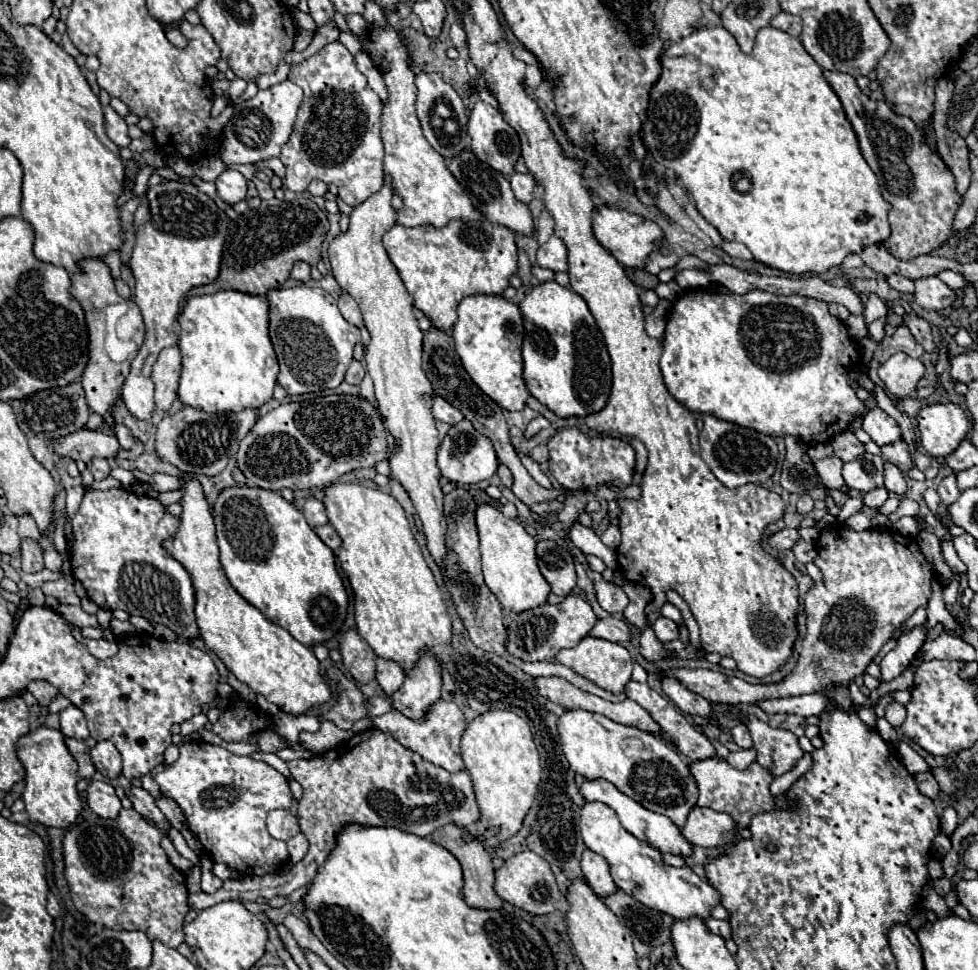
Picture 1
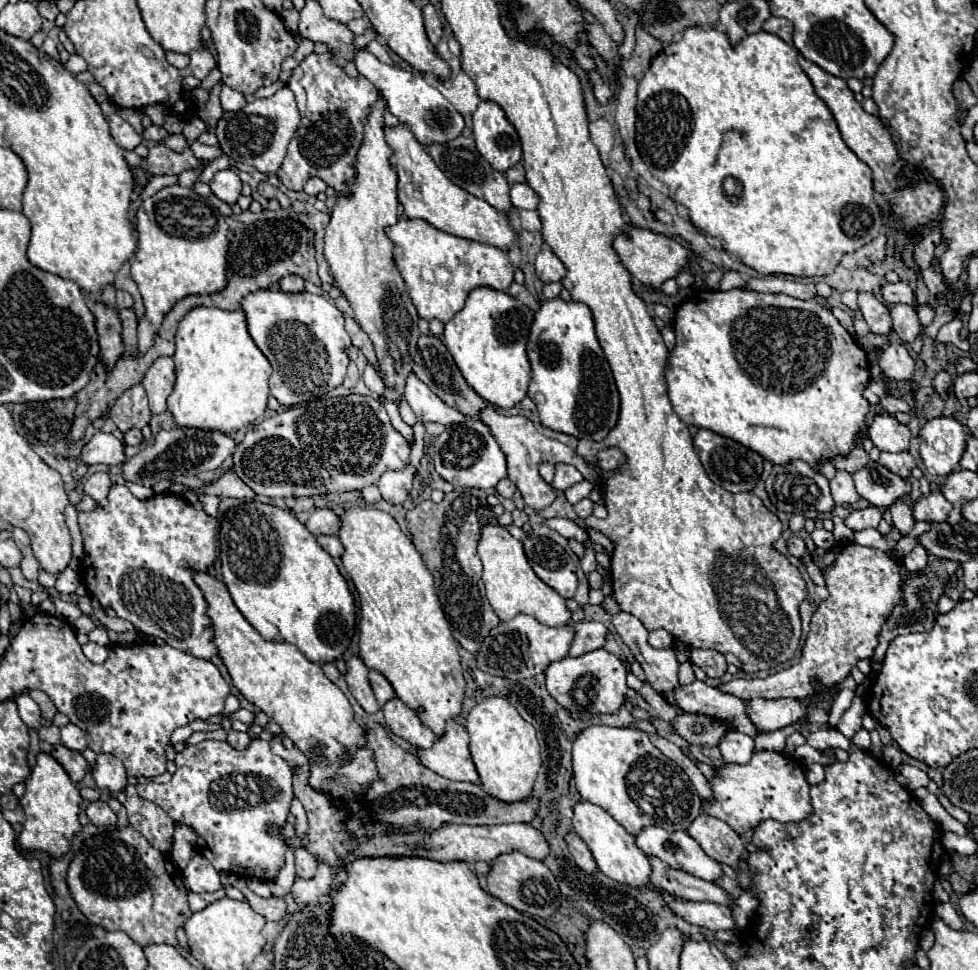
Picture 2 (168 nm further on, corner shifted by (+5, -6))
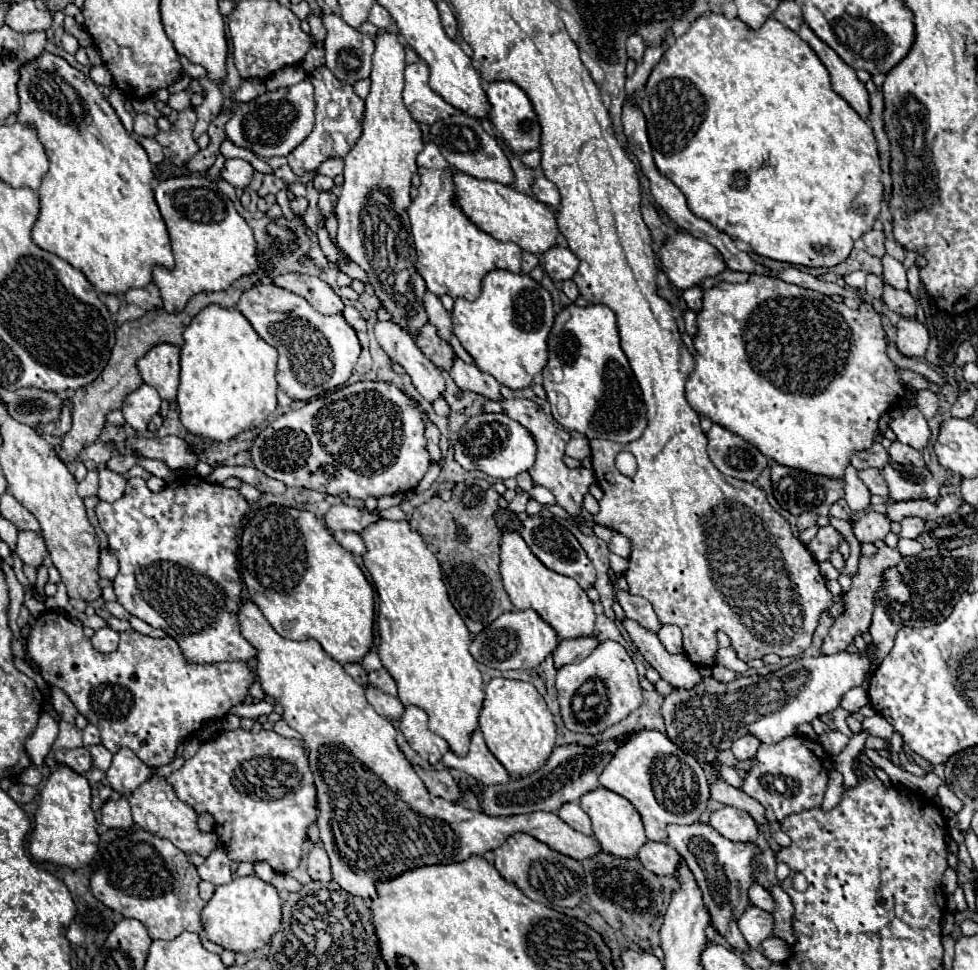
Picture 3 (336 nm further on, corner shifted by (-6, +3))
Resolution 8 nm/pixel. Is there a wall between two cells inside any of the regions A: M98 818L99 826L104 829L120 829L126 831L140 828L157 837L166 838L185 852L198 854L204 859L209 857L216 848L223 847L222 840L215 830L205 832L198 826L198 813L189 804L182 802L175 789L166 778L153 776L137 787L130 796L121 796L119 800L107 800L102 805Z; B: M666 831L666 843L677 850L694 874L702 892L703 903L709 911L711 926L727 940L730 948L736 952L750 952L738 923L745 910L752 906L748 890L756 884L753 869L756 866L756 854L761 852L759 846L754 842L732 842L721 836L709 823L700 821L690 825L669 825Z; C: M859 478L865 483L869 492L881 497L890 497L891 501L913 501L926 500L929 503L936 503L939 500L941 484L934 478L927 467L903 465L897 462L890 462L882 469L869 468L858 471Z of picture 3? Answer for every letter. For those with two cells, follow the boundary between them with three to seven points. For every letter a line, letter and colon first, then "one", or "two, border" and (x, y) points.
A: two, border (128, 797), (127, 800), (135, 827)
B: one
C: two, border (881, 469), (880, 471), (887, 483), (890, 496)

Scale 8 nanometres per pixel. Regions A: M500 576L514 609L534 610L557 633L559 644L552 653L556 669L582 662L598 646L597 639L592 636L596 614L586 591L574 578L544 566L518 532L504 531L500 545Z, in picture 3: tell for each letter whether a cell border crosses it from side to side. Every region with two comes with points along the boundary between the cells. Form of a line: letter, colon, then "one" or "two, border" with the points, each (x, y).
A: two, border (591, 635), (561, 639), (559, 641)

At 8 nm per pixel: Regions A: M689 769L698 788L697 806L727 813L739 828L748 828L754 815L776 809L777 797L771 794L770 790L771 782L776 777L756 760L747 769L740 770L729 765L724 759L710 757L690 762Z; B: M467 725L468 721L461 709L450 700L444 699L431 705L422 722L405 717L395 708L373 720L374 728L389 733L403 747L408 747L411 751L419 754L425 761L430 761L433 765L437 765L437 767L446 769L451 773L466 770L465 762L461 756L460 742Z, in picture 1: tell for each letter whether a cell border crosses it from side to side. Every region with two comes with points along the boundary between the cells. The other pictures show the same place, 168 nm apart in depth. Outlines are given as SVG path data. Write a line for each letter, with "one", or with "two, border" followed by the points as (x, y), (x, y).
A: one
B: one

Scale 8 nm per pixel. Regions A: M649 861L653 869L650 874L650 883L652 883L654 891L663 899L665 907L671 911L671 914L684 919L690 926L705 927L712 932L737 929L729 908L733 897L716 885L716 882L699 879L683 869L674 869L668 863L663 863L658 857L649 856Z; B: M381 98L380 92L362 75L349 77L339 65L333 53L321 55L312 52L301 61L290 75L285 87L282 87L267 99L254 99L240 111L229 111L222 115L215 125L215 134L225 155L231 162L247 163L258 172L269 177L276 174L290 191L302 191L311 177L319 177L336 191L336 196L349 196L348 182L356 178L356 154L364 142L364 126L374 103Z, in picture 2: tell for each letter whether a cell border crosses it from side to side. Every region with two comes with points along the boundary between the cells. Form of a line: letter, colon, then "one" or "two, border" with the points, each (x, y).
A: two, border (656, 891), (658, 889), (668, 890), (677, 896), (690, 900), (710, 900), (728, 906)
B: two, border (286, 86), (294, 95), (300, 122), (289, 140), (285, 157), (277, 172)

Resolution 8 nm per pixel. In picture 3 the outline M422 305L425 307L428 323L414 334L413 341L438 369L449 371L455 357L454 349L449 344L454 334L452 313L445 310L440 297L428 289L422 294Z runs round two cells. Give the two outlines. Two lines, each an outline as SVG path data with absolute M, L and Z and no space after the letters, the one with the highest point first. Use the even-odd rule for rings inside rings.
M426 289L422 294L422 305L425 307L428 323L437 329L438 337L441 341L450 342L453 336L452 313L445 310L440 297Z
M429 323L424 324L417 333L414 334L413 341L422 354L429 358L438 369L449 371L450 365L455 357L452 346L441 341L438 337L437 329Z

